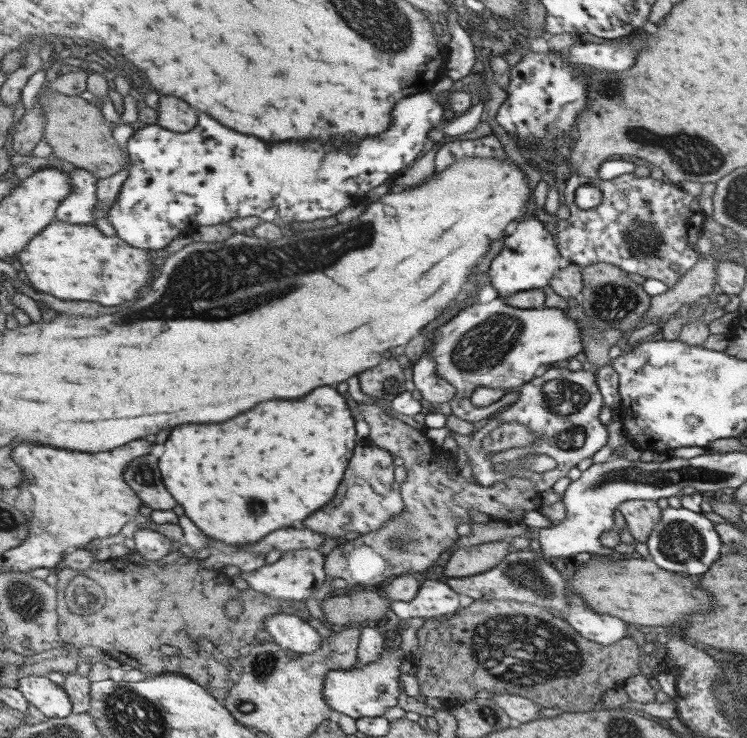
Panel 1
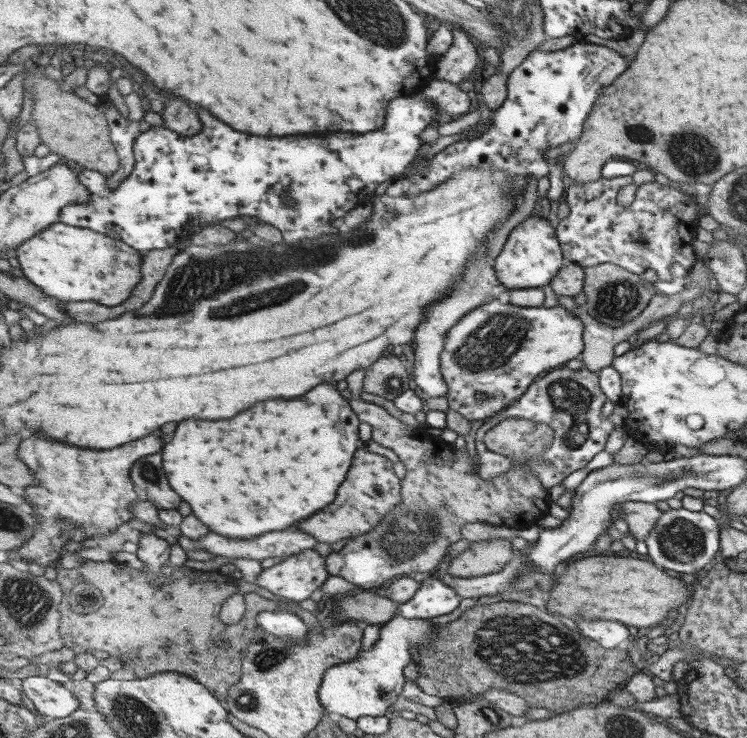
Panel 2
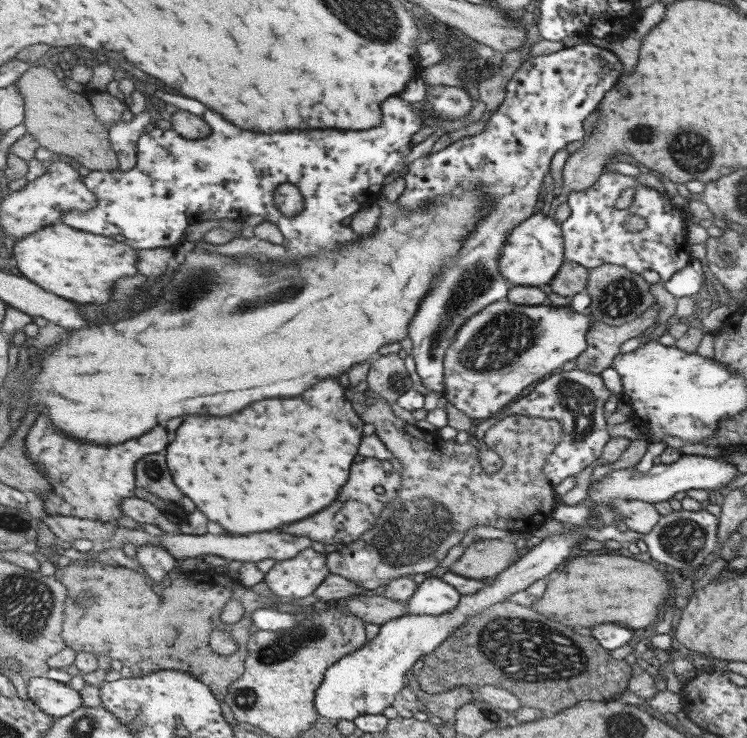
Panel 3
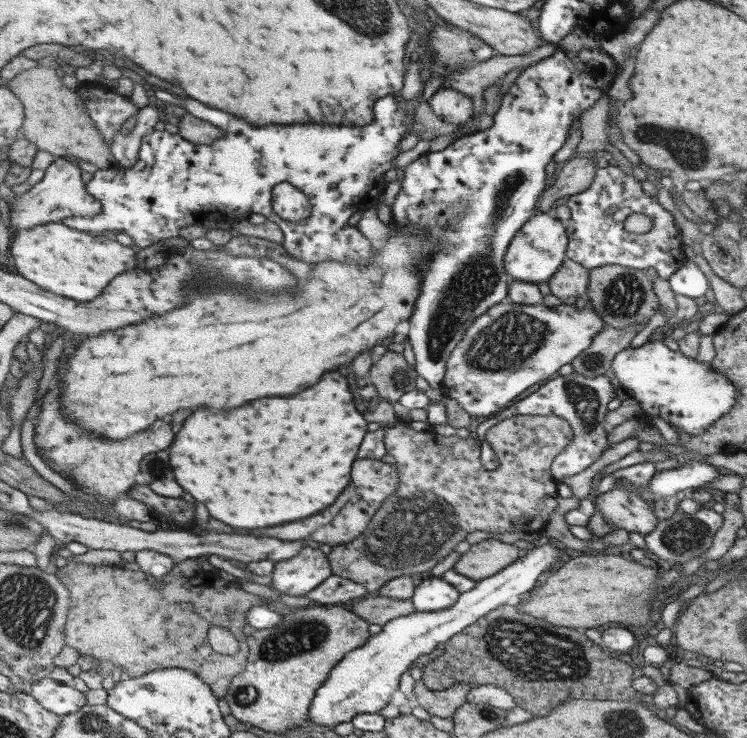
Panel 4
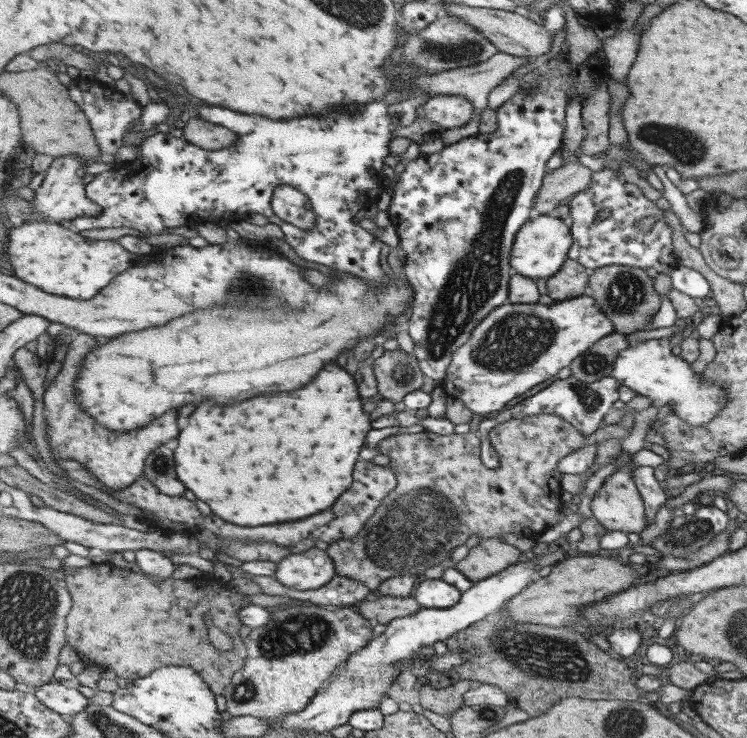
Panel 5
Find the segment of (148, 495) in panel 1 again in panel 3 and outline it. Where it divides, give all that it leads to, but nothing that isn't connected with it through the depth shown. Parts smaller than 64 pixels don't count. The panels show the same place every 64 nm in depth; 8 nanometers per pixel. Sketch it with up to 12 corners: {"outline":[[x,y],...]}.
{"outline":[[165,452],[137,462],[136,483],[155,497],[181,502]]}

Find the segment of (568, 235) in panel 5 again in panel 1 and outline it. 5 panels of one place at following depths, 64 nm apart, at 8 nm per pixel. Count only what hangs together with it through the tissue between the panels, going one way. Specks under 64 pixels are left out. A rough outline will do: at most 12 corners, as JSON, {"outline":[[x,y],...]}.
{"outline":[[535,217],[514,225],[488,270],[498,297],[550,286],[566,263]]}

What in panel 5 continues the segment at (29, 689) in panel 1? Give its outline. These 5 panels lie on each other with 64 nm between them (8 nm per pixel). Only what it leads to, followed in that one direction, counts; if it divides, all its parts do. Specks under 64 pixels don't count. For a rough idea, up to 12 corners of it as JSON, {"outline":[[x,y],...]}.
{"outline":[[53,680],[34,693],[40,702],[73,718],[89,707],[76,686]]}

